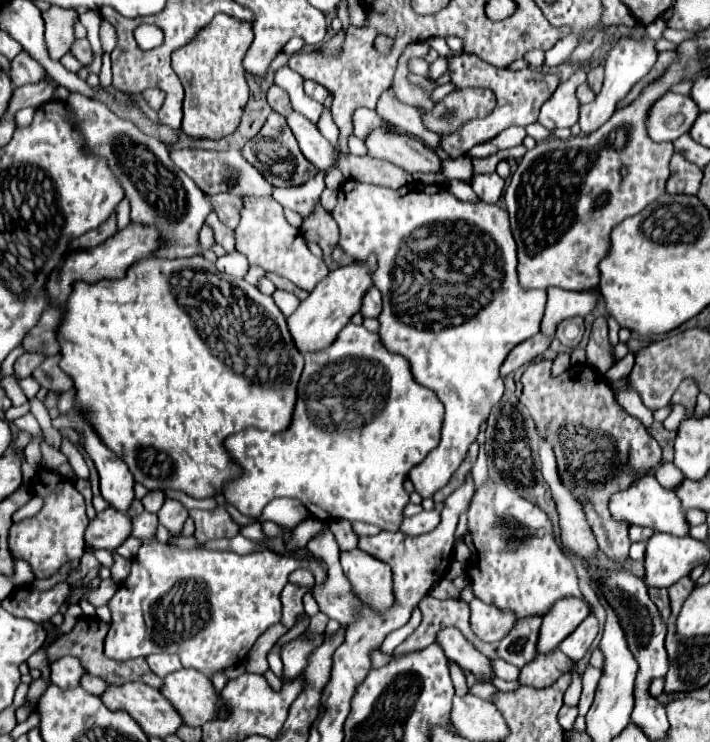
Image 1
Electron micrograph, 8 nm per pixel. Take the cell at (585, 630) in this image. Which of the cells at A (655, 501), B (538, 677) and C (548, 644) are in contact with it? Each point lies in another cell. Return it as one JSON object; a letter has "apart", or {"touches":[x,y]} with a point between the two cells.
{"A":"apart","B":{"touches":[565,654]},"C":{"touches":[572,631]}}

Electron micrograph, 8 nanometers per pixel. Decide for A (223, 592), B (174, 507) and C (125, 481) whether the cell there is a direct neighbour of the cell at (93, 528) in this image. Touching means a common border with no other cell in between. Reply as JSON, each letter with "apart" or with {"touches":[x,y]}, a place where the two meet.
{"A":{"touches":[131,526]},"B":"apart","C":{"touches":[117,510]}}

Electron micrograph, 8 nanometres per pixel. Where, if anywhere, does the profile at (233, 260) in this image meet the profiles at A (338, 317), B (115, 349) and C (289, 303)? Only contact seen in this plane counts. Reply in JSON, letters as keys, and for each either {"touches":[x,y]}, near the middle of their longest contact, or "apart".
{"A":"apart","B":{"touches":[227,273]},"C":"apart"}

